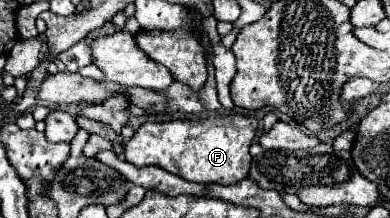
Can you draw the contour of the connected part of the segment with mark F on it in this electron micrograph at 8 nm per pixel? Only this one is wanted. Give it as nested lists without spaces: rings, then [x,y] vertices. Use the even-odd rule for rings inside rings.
[[[211,116],[209,128],[203,130],[199,120],[169,120],[169,122],[145,122],[137,134],[125,144],[125,160],[135,166],[159,166],[175,176],[181,176],[187,182],[203,182],[203,184],[235,184],[249,174],[251,154],[249,146],[253,144],[257,130],[257,120],[251,116]]]

